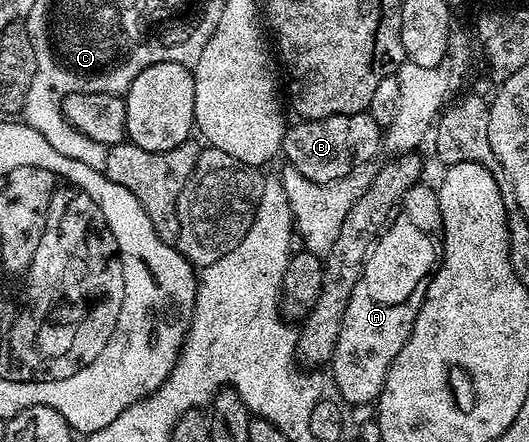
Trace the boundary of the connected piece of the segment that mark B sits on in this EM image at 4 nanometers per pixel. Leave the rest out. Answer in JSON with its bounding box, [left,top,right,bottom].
[282,111,381,184]

